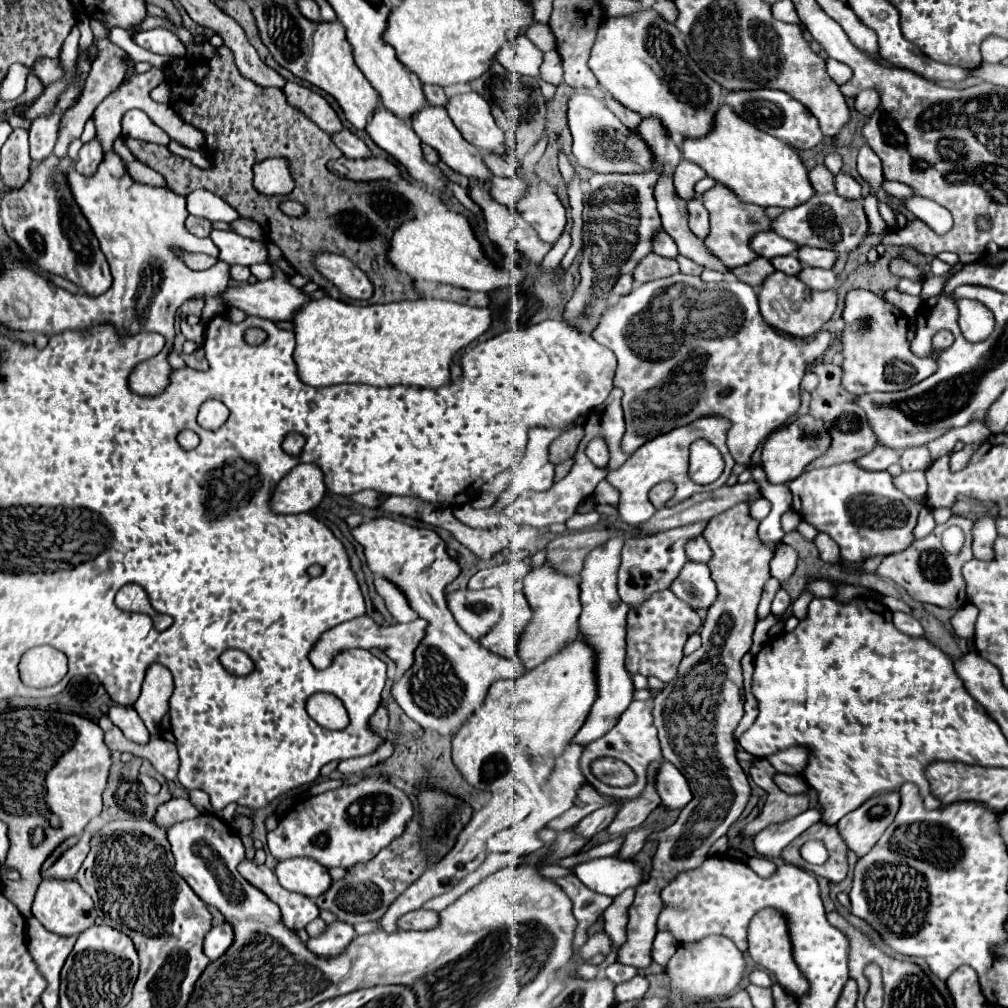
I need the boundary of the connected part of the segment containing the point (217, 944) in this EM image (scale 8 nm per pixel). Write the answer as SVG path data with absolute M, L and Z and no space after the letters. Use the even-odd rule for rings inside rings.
M222 923L222 925L216 925L212 927L212 931L206 935L206 941L204 941L204 953L208 955L210 961L216 961L220 959L228 947L232 945L234 941L234 931L230 927L230 923Z

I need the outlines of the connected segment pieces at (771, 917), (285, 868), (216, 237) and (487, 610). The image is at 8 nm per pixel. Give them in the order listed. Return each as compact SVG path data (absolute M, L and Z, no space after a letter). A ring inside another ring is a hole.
M762 909L760 913L754 915L754 919L750 921L750 931L748 931L748 953L752 955L752 959L756 963L760 963L764 969L768 969L770 973L774 973L776 981L792 995L802 997L808 991L808 981L802 975L802 971L796 967L796 961L792 957L792 943L790 943L790 931L788 931L788 923L786 917L776 911L776 909Z
M286 859L278 863L276 877L288 891L306 895L310 899L320 897L332 883L328 869L314 859Z
M212 231L210 239L220 249L220 259L228 265L256 265L268 261L266 245L246 239L234 231Z
M496 587L482 591L464 589L452 593L452 597L448 597L448 603L458 625L474 641L478 641L502 619L502 611L504 611L502 595L504 593Z

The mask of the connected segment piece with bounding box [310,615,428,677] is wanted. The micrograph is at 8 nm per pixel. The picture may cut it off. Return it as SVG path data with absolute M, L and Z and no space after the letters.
M364 615L360 619L352 619L352 623L342 623L340 627L336 627L336 631L328 631L328 635L324 635L324 639L320 639L320 647L314 647L310 659L312 659L314 667L326 669L332 663L332 655L336 655L336 651L344 651L348 647L362 647L362 649L378 647L396 663L398 677L400 677L412 667L414 651L418 649L420 641L424 639L426 627L428 627L428 623L422 621L422 619L416 619L416 621L410 621L410 623L396 623L396 625L382 627L374 619Z

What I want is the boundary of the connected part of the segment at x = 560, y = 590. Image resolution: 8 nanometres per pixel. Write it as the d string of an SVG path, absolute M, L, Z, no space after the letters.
M548 561L532 569L524 577L524 593L534 611L530 625L526 627L520 639L520 657L526 669L534 669L544 663L548 657L562 651L568 643L578 639L578 617L582 611L580 605L580 579L556 571Z

